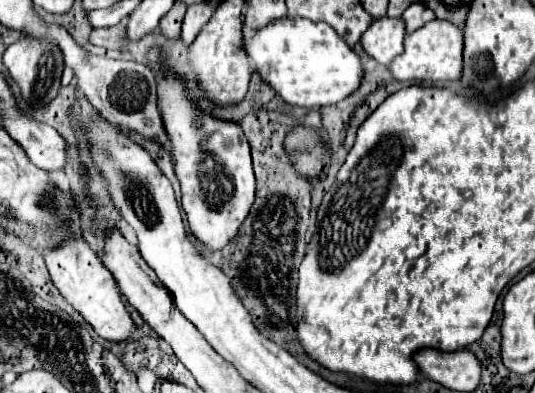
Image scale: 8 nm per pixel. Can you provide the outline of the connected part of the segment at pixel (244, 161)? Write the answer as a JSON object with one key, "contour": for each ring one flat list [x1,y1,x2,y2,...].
{"contour":[[150,51,150,69,158,77,158,105,162,109,162,119,166,133,172,143,172,155,174,155,174,171,176,177,180,179,182,185,182,209,186,211,190,231,192,235,208,249,208,251,218,251,226,247,240,231,240,225,244,223,252,203,254,203,254,193,256,193,256,181,254,181,254,171,252,171,252,159,250,159,250,147,248,141,236,123,226,123,212,119,210,115,204,115,200,109,196,109,184,95,182,81,168,73,162,65,156,63,158,51]]}

